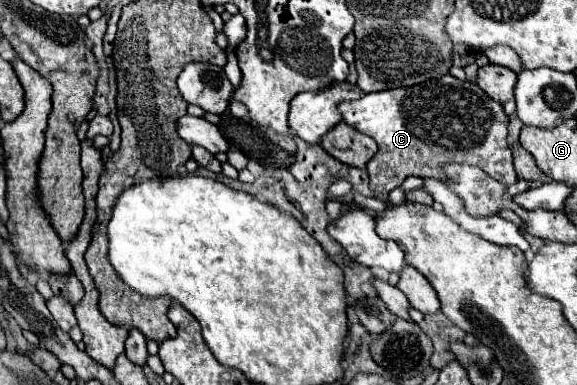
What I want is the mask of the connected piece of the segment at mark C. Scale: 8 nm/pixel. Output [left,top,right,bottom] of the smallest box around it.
[339,74,517,192]

